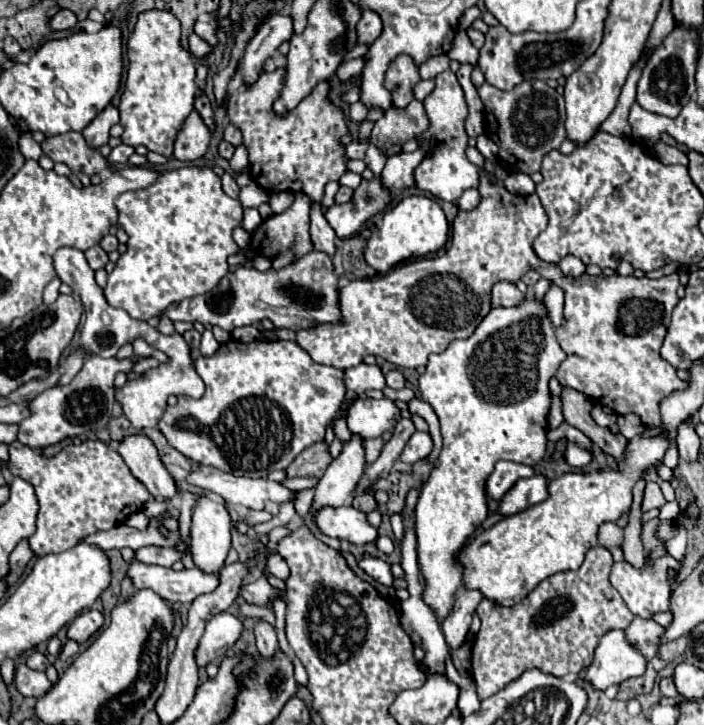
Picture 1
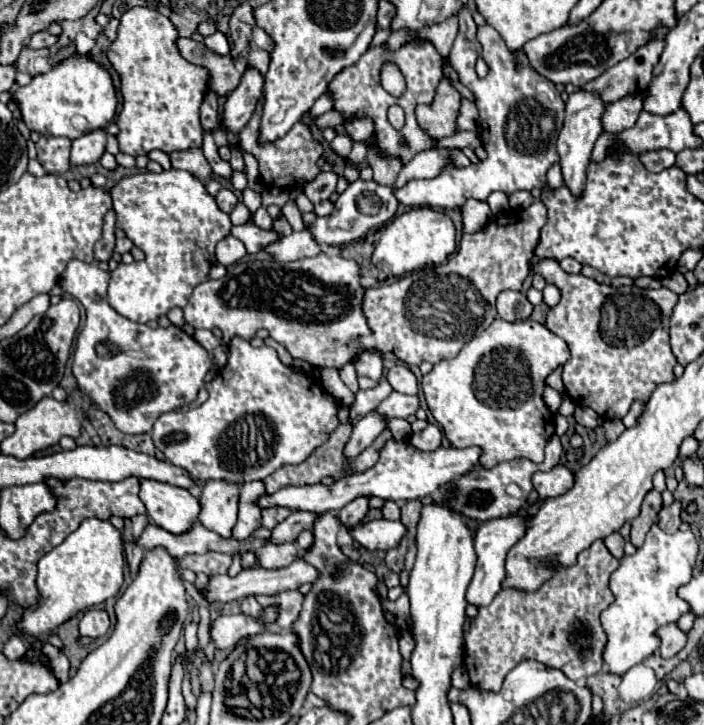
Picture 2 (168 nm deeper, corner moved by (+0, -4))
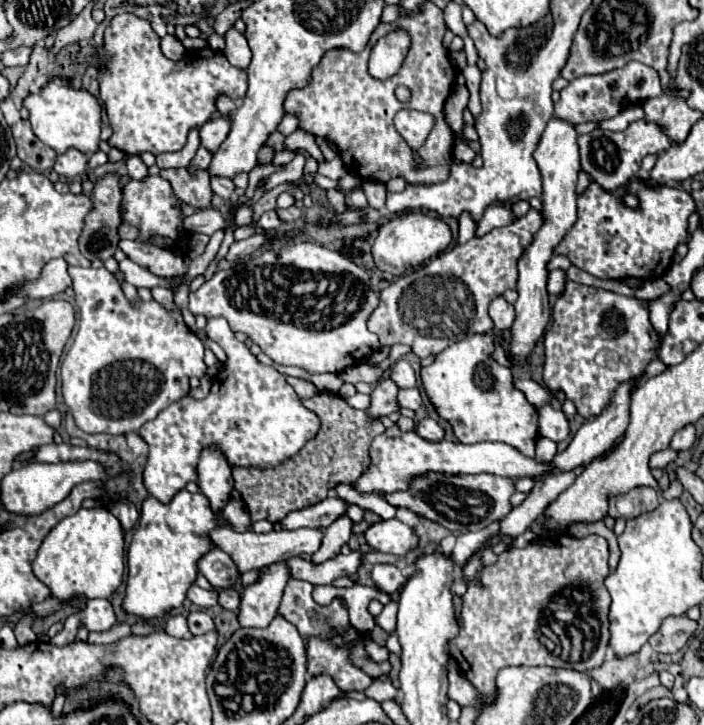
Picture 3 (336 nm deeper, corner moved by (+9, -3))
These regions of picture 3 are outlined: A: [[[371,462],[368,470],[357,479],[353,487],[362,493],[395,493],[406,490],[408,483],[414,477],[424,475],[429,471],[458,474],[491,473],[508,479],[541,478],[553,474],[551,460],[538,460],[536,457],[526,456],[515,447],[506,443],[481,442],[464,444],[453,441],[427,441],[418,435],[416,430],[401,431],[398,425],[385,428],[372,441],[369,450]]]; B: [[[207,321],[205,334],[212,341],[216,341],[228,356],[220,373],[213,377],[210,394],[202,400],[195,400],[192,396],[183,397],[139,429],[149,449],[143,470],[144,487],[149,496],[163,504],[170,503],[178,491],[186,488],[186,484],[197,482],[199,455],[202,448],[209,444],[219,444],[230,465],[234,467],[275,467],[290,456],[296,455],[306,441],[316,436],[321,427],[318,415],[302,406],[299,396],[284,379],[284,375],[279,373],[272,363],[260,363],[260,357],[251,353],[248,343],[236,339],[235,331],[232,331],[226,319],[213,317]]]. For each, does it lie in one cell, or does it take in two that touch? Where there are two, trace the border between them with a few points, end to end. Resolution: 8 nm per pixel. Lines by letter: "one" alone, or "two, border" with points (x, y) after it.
A: one
B: one

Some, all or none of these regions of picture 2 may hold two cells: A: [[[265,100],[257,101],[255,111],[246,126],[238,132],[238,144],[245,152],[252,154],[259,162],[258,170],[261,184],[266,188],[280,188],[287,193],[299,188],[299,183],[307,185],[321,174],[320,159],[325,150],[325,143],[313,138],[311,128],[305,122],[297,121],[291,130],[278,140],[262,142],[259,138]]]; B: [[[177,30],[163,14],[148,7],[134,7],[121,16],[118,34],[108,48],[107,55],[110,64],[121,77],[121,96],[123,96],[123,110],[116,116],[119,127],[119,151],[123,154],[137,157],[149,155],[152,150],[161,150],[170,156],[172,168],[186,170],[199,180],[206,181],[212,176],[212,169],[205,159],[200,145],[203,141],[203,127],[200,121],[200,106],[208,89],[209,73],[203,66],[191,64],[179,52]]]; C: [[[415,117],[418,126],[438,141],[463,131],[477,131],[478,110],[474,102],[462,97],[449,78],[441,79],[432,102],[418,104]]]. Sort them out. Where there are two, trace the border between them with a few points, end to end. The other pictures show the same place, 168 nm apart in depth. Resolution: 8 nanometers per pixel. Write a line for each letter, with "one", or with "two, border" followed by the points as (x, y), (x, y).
A: one
B: two, border (199, 147), (186, 147), (170, 151), (167, 154)
C: two, border (461, 96), (455, 119), (456, 132)

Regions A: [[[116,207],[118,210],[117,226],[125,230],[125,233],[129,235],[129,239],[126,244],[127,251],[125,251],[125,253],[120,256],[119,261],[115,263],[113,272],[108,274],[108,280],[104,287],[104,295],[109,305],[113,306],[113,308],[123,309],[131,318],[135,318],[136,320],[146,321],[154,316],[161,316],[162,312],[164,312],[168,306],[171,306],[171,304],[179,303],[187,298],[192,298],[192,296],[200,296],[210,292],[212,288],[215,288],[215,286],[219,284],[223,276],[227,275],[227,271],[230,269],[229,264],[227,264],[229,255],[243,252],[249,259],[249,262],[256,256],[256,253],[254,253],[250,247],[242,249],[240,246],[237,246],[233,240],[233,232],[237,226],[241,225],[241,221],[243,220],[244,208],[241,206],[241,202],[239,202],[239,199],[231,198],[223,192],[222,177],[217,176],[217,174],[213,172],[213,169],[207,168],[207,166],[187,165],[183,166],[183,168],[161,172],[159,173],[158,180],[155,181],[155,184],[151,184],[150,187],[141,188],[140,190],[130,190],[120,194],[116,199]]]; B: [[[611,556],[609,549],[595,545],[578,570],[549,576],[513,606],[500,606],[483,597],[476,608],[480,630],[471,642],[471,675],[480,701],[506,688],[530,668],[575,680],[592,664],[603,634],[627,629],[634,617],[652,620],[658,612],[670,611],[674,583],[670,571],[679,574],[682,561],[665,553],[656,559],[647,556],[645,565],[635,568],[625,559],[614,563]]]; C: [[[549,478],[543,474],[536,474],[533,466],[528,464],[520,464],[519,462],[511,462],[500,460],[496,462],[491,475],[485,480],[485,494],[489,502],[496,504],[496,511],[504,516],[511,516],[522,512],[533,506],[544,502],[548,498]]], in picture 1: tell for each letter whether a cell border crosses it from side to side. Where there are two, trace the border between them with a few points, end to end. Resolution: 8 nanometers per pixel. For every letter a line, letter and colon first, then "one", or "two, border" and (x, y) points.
A: one
B: two, border (614, 563), (610, 567), (609, 583), (634, 616)
C: two, border (535, 474), (520, 478), (502, 496), (497, 504)

